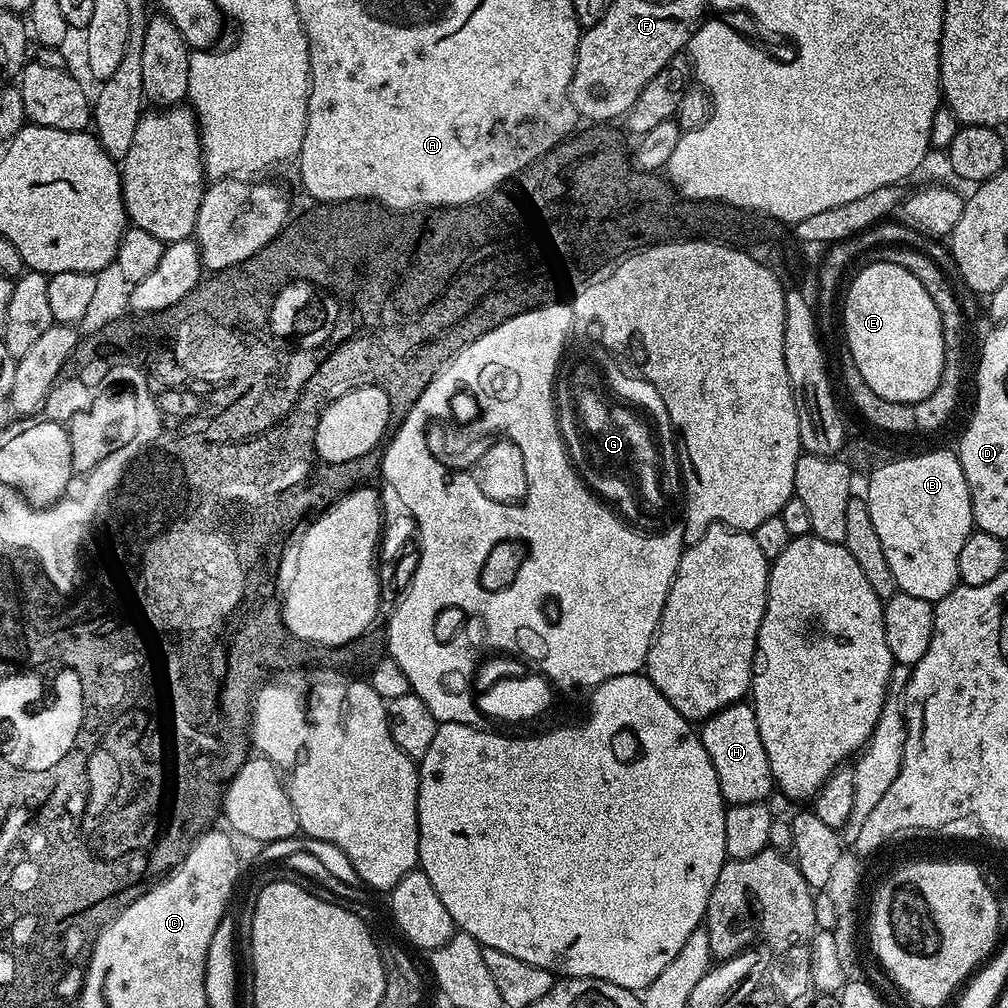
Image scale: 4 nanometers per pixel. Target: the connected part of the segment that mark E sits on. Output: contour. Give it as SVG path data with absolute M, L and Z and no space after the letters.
M880 260L877 264L866 265L853 278L852 285L848 288L848 297L844 300L844 336L848 339L848 352L852 355L849 356L850 362L854 366L858 366L858 374L862 374L866 386L870 386L870 390L874 390L874 394L878 394L878 398L886 398L890 402L902 402L903 404L916 406L919 405L919 400L926 399L928 395L931 397L935 393L944 366L944 340L942 322L939 316L940 308L941 305L928 293L927 286L910 269L903 268L900 264L891 264L888 260Z

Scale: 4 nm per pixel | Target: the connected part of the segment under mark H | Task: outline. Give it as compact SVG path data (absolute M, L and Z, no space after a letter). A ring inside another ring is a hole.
M751 703L732 704L714 713L699 725L698 731L702 746L706 746L706 754L710 754L710 762L714 762L725 805L762 804L772 796L774 781L770 762L766 758L766 746L762 746L758 734L756 709Z

